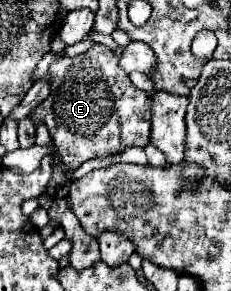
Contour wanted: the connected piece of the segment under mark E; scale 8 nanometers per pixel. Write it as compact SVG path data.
M117 56L61 58L49 66L49 80L51 94L37 106L33 120L35 124L47 124L67 168L77 170L85 160L117 154L125 146L149 144L151 98L135 88L119 68Z

